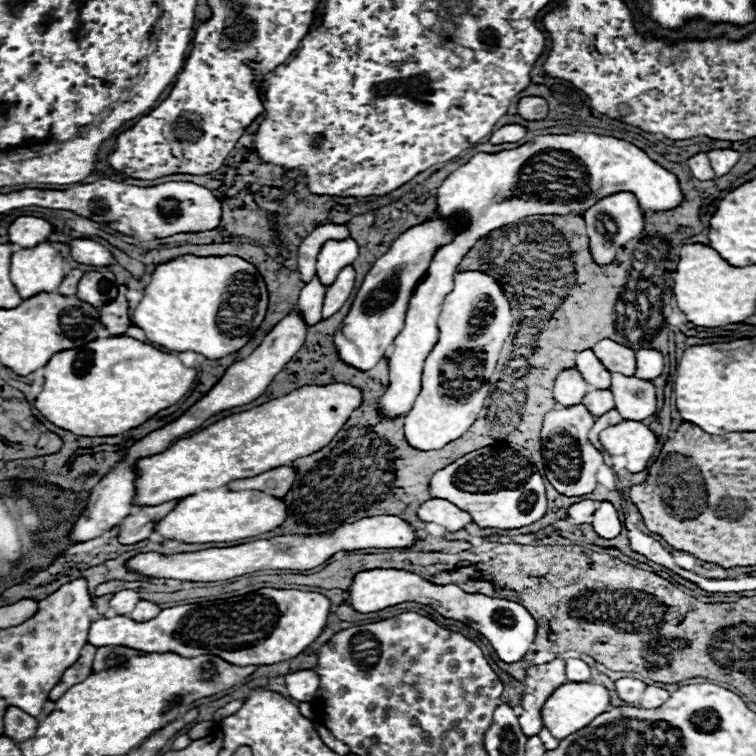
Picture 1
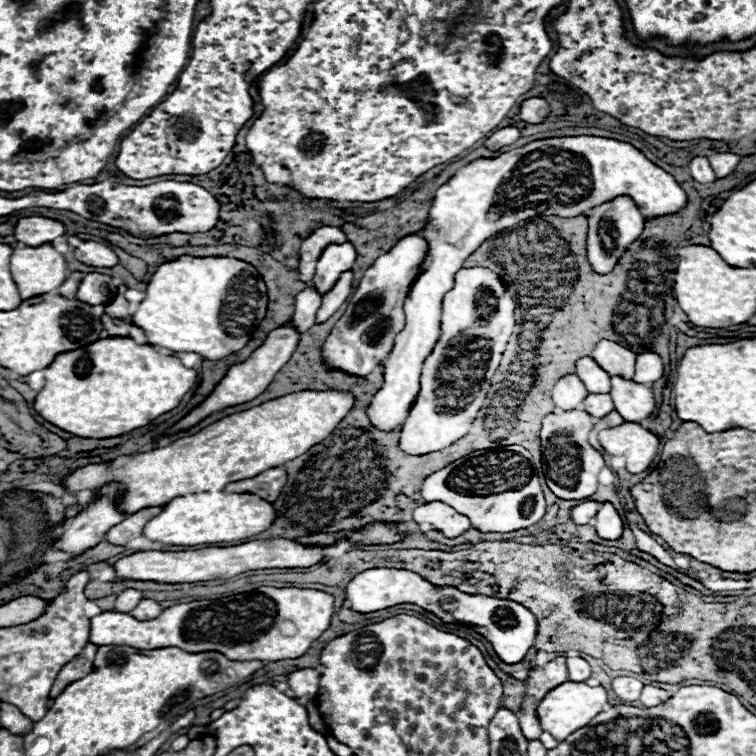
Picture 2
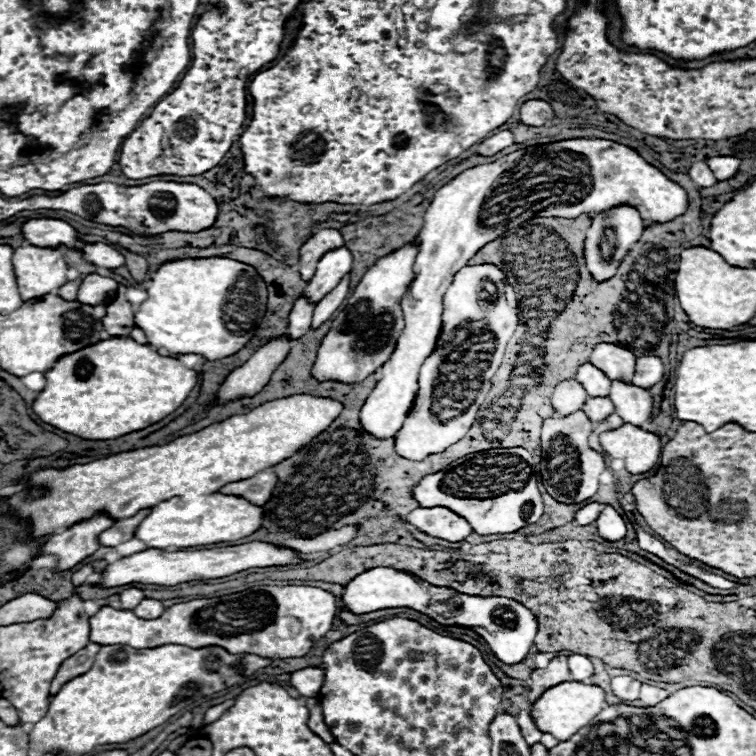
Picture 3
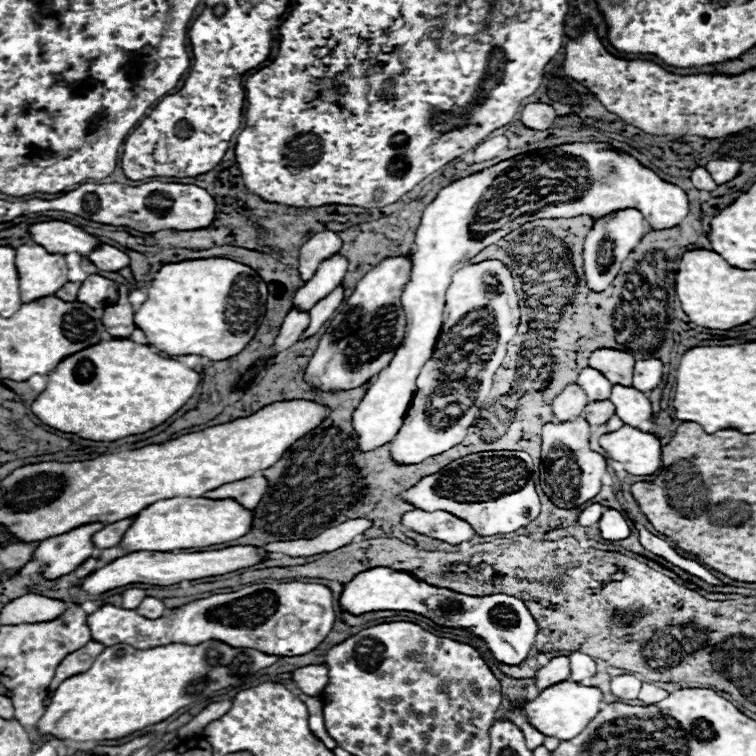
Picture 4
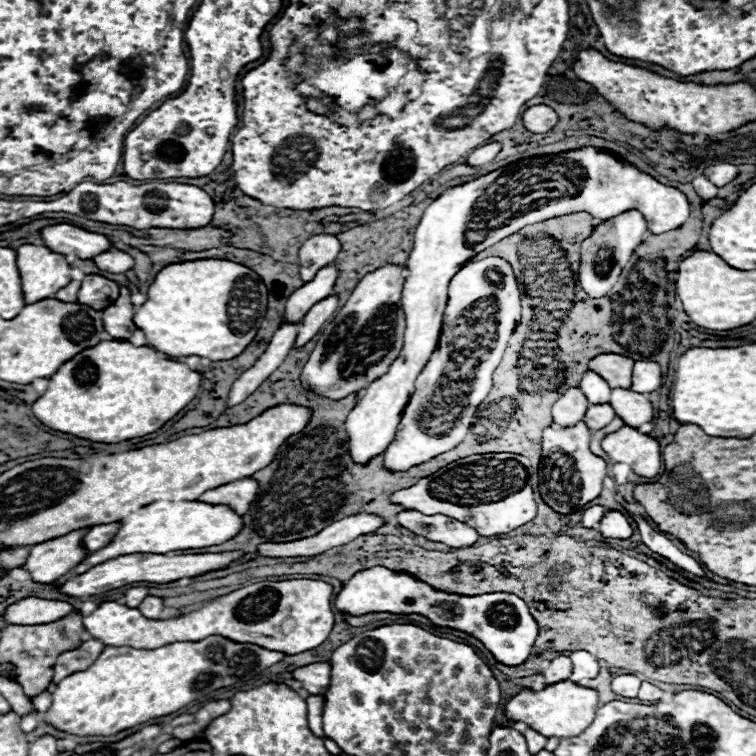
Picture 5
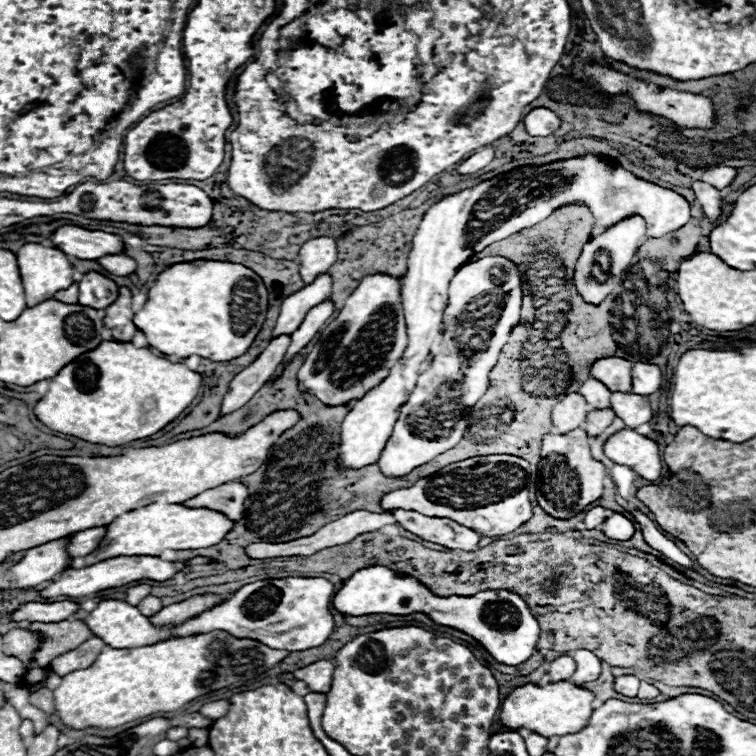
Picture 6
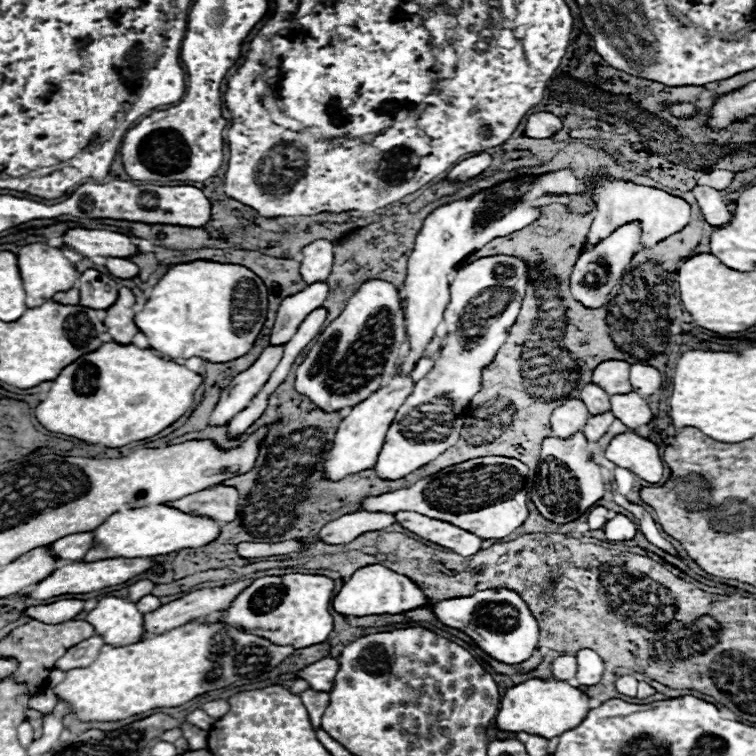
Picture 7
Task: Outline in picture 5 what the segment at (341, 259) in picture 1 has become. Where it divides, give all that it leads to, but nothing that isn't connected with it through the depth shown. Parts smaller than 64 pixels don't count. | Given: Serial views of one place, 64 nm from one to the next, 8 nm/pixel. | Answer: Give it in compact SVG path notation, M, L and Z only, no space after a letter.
M334 266L320 268L320 272L314 276L314 280L306 282L302 288L292 292L292 296L288 296L282 322L298 324L316 302L328 298L334 292L336 278L338 278L338 270Z

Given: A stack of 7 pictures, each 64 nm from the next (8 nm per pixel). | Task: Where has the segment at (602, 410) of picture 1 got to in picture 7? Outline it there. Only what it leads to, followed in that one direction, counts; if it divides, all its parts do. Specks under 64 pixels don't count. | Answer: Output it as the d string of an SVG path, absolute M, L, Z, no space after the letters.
M604 412L598 416L590 416L586 426L584 426L584 436L588 442L598 442L610 428L610 424L614 422L614 414L612 412Z

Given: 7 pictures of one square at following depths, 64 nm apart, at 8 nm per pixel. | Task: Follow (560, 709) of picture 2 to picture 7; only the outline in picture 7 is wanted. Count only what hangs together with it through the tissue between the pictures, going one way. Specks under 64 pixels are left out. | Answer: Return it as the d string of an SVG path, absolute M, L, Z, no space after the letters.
M532 678L506 690L496 714L496 728L512 734L528 732L544 738L554 738L570 728L576 728L586 718L588 710L588 696L582 690L572 688L568 682Z

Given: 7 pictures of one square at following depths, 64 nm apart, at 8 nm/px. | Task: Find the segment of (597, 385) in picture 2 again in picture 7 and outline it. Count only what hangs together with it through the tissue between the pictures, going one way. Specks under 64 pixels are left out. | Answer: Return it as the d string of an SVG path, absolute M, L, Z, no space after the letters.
M588 384L586 388L582 388L580 400L584 400L584 404L586 404L586 408L588 408L588 412L592 416L610 410L610 398L608 398L608 394L600 386L596 386L596 384Z

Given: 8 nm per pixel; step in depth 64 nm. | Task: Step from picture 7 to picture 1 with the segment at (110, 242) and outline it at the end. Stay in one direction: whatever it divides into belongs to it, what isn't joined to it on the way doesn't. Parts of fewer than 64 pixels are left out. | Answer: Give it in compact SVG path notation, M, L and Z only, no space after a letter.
M20 216L8 228L10 242L18 244L22 248L44 242L52 232L54 232L52 224L42 218L36 218L36 216Z

